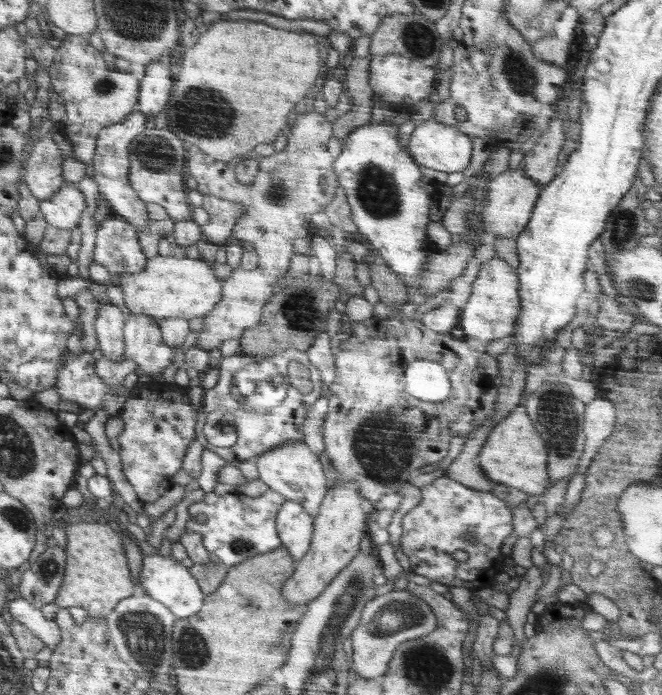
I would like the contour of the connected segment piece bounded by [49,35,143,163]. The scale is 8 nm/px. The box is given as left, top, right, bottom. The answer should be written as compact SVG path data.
M67 35L49 67L52 89L64 98L67 120L59 126L61 133L70 137L79 161L92 163L97 155L101 132L129 118L141 102L143 82L131 72L119 72L106 51L90 43L88 35Z

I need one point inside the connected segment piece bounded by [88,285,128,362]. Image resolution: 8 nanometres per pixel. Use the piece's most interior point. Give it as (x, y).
(110, 327)

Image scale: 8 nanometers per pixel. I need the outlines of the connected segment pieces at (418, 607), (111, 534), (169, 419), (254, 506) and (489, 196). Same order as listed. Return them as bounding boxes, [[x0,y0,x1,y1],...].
[[352,588,437,679],[56,523,139,617],[118,389,199,504],[186,489,287,567],[479,170,544,238]]

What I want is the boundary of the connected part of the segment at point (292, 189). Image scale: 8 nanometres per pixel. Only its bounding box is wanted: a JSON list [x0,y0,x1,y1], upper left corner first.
[190,110,342,353]

